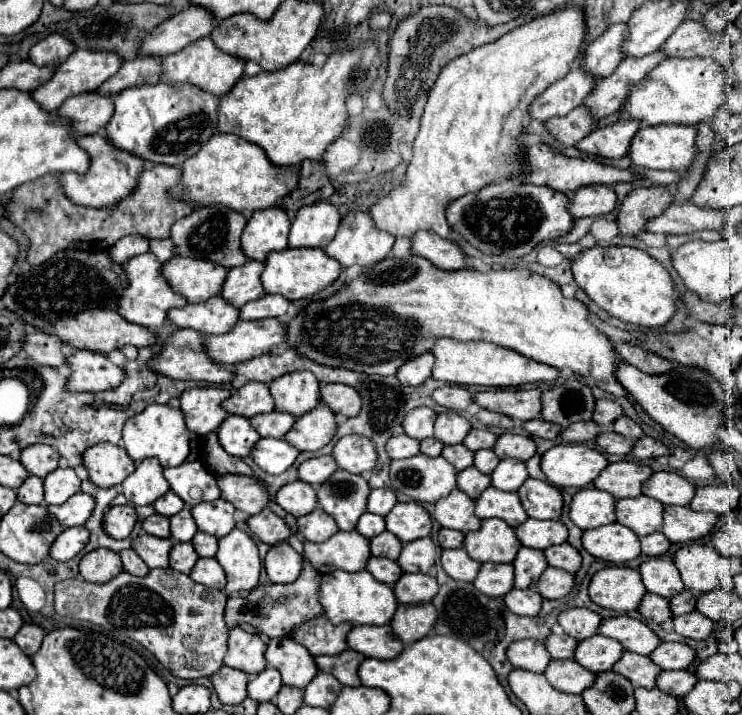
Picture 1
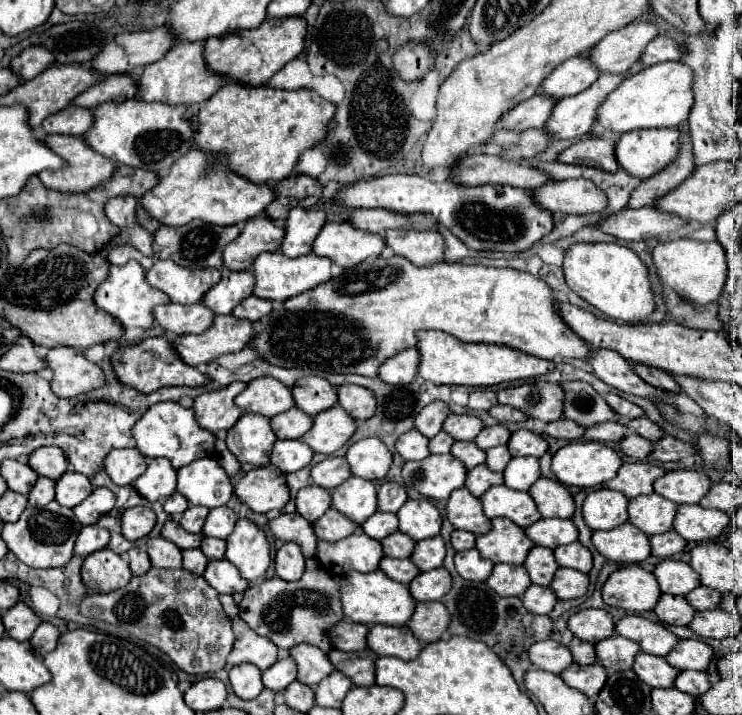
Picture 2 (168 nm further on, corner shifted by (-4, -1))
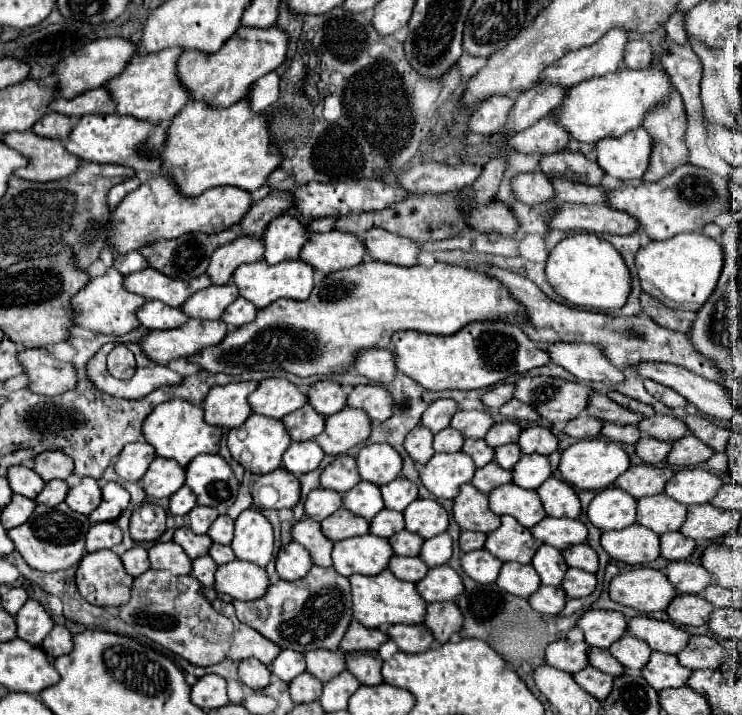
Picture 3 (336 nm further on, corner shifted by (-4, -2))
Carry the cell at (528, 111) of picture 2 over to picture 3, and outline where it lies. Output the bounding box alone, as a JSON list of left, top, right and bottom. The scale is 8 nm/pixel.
[467,96,513,136]

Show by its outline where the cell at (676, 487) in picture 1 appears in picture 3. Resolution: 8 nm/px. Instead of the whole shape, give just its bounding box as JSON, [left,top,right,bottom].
[665,468,723,505]

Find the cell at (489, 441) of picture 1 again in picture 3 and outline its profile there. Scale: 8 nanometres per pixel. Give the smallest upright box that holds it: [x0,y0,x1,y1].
[485,420,521,448]

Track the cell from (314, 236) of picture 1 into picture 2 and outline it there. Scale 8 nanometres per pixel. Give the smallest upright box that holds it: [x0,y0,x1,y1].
[281,207,325,257]

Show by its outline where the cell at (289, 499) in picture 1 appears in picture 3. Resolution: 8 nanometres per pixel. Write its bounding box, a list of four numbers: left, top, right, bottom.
[305,488,343,522]

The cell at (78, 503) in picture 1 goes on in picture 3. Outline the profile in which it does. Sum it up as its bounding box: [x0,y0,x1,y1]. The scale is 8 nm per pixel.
[89,482,129,522]

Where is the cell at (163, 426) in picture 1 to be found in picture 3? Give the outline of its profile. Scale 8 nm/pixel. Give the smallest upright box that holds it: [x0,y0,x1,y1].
[143,400,221,466]

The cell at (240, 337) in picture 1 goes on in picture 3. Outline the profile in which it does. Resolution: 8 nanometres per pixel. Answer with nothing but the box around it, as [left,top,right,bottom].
[141,320,227,364]

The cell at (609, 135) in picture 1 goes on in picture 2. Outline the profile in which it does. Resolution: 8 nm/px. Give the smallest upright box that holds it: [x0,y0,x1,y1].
[559,137,619,173]

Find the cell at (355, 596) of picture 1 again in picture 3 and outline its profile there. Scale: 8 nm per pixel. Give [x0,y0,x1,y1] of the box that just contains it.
[353,570,425,628]

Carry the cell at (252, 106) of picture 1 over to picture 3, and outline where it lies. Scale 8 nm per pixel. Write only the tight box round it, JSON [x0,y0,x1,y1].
[161,100,281,196]

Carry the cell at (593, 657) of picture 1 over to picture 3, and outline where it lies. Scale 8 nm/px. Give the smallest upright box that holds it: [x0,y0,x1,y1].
[609,634,651,670]

